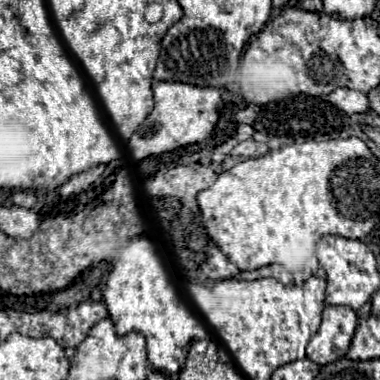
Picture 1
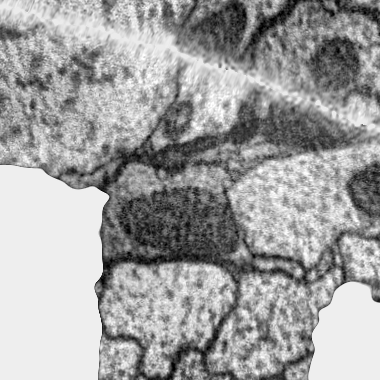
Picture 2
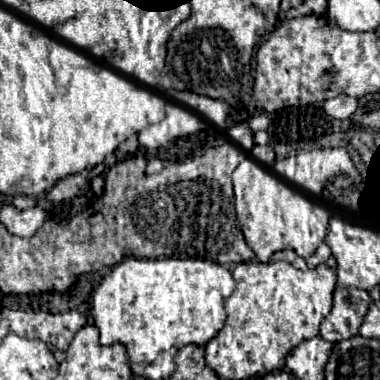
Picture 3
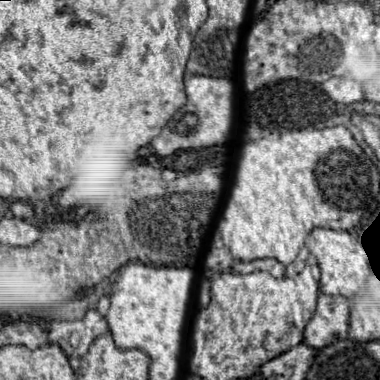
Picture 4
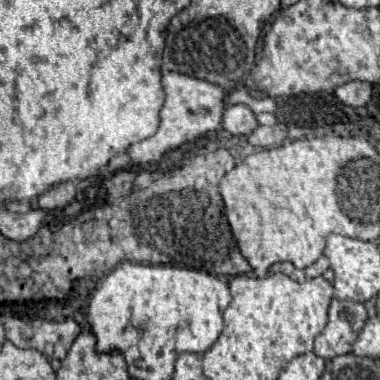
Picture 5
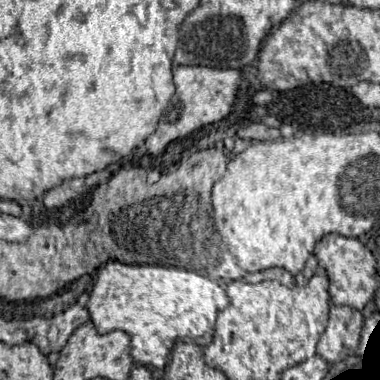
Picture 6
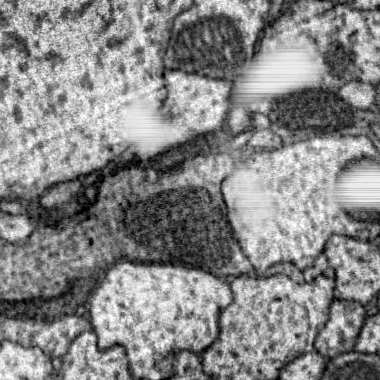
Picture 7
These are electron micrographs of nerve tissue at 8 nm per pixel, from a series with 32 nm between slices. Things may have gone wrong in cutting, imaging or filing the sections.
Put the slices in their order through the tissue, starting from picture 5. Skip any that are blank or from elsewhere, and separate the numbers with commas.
5, 3, 7, 1, 6, 4, 2

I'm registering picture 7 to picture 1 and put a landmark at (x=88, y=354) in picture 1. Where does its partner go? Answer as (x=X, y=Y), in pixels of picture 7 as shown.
(x=73, y=363)

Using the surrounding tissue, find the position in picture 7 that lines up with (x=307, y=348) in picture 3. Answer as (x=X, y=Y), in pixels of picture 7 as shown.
(x=301, y=363)

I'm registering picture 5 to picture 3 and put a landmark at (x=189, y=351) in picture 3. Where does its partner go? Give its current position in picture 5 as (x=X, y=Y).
(x=187, y=358)

